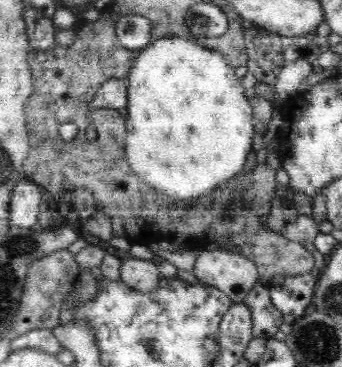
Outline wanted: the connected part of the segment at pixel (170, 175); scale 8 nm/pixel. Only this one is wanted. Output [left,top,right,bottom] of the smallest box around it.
[125,37,256,199]

